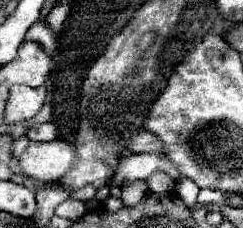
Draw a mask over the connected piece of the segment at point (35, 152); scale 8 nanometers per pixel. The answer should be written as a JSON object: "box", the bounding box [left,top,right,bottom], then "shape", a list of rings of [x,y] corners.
{"box":[20,139,74,183],"shape":[[[62,139],[30,143],[20,157],[20,169],[28,177],[34,177],[42,183],[52,183],[72,169],[74,159],[74,147]]]}

